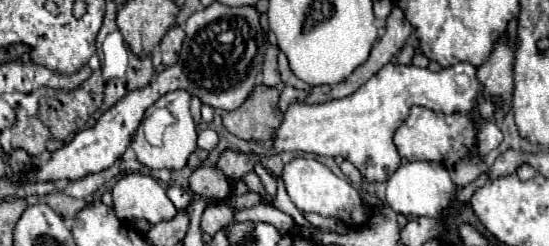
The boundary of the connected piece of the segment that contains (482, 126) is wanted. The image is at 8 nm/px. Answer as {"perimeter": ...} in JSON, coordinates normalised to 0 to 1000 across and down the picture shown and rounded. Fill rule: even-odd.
{"perimeter":[[[880,492],[869,508],[869,614],[872,622],[891,622],[894,606],[902,606],[913,581],[913,565],[916,565],[916,549],[902,500]]]}

